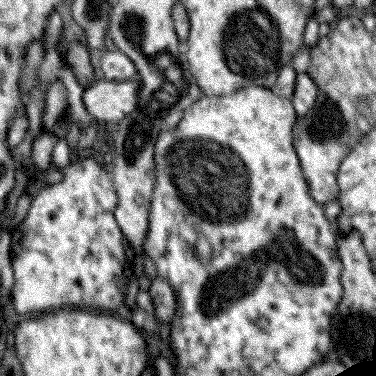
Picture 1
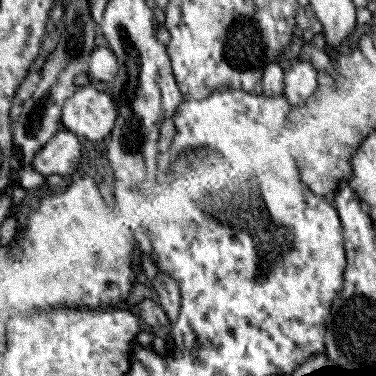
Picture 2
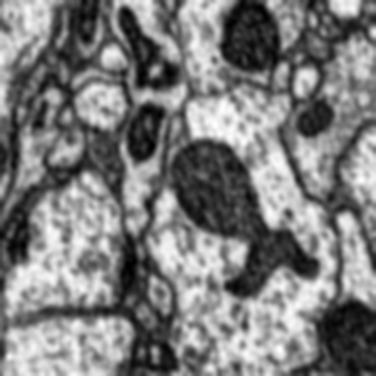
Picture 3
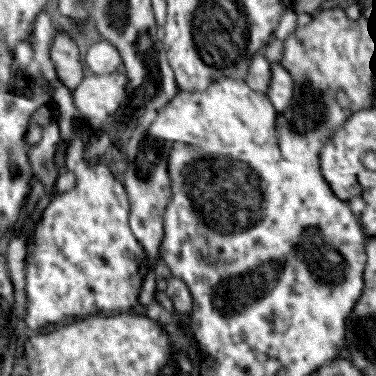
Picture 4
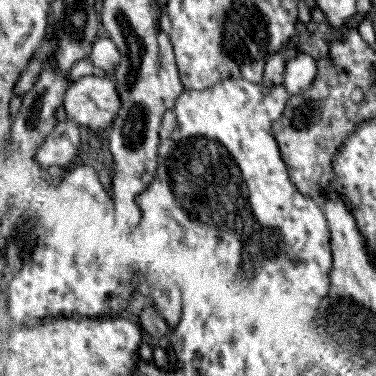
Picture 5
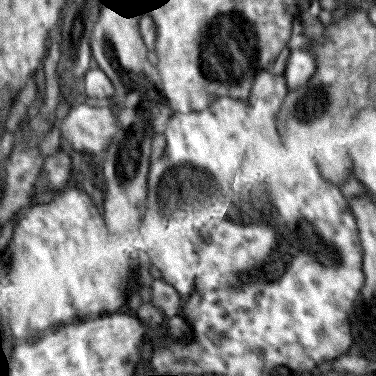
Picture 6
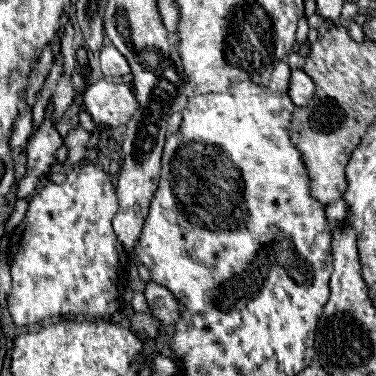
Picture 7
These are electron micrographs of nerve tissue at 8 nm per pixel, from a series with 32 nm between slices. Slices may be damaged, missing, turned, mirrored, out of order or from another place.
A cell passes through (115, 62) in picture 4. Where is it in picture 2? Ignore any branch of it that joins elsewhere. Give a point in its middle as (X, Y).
(103, 63)

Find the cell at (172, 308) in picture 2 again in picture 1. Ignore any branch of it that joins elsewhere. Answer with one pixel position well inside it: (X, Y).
(164, 298)

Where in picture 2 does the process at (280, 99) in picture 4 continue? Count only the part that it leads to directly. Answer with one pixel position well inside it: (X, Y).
(301, 81)

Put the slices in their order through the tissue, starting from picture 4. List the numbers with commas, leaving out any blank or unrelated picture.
4, 1, 7, 6, 3, 5, 2

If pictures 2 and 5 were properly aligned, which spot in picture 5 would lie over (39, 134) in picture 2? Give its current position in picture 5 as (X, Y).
(40, 125)

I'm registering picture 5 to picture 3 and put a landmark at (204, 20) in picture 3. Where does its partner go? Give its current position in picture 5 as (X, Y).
(197, 15)

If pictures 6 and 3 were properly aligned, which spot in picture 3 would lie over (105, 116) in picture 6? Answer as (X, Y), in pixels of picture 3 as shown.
(121, 92)

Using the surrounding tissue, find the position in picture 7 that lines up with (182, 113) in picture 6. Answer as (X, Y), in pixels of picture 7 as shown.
(200, 94)

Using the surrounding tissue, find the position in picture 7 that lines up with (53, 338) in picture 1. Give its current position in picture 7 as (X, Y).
(51, 351)

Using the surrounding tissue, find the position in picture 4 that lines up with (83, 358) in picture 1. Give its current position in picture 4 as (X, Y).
(95, 362)

